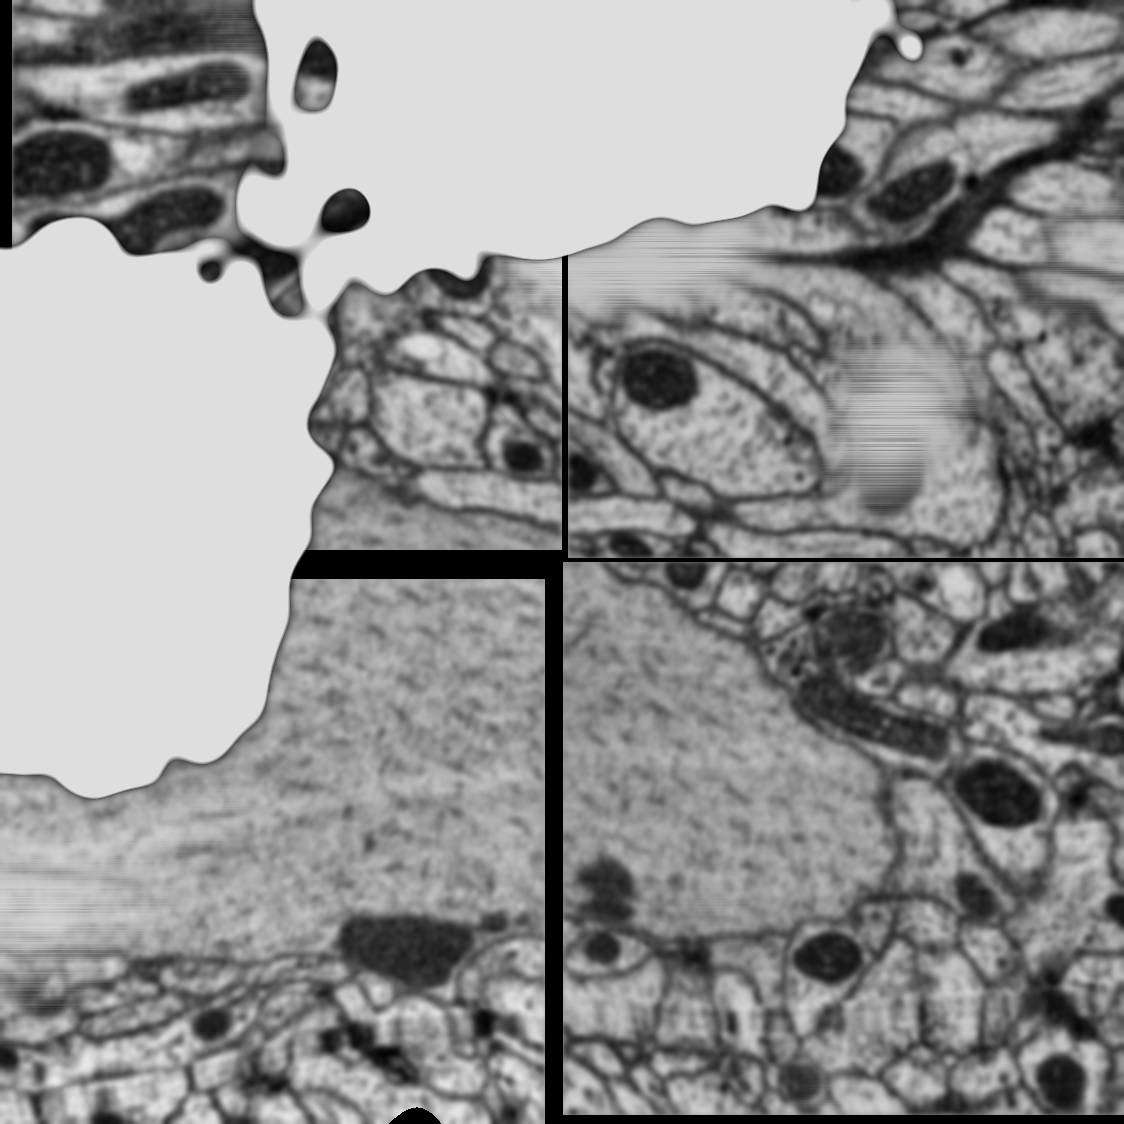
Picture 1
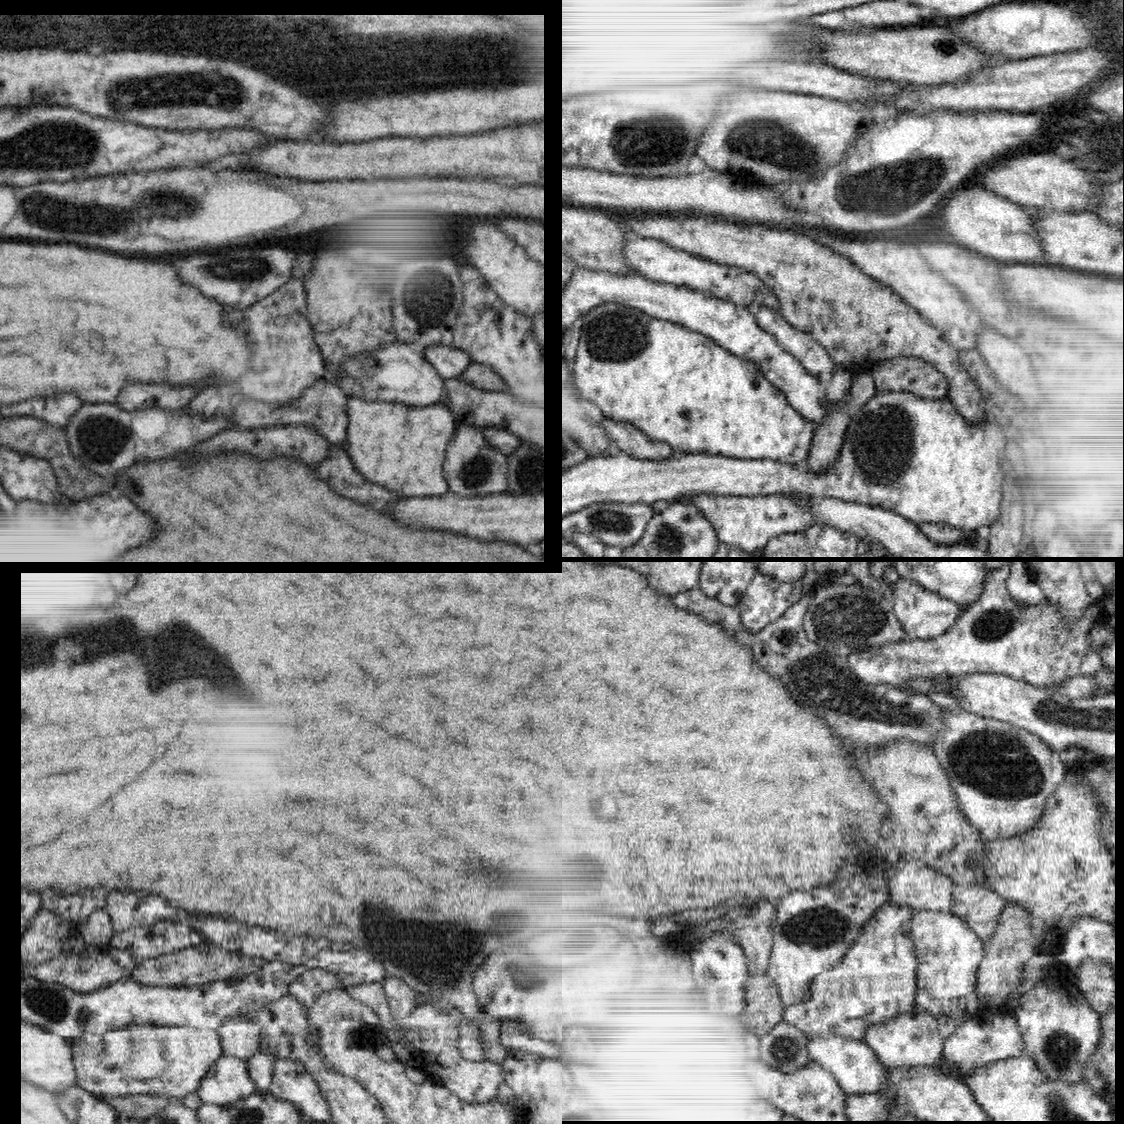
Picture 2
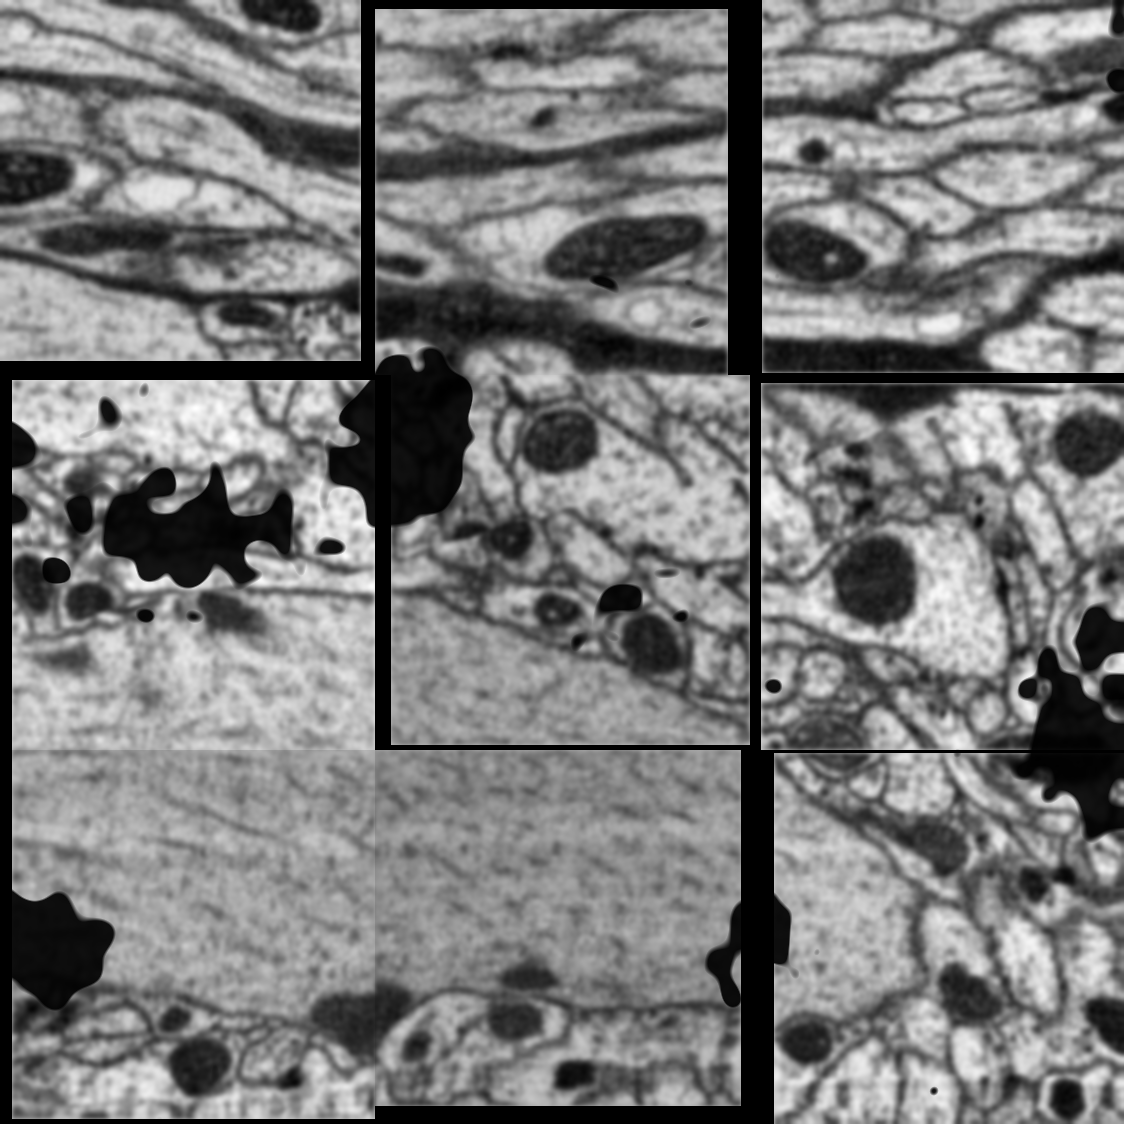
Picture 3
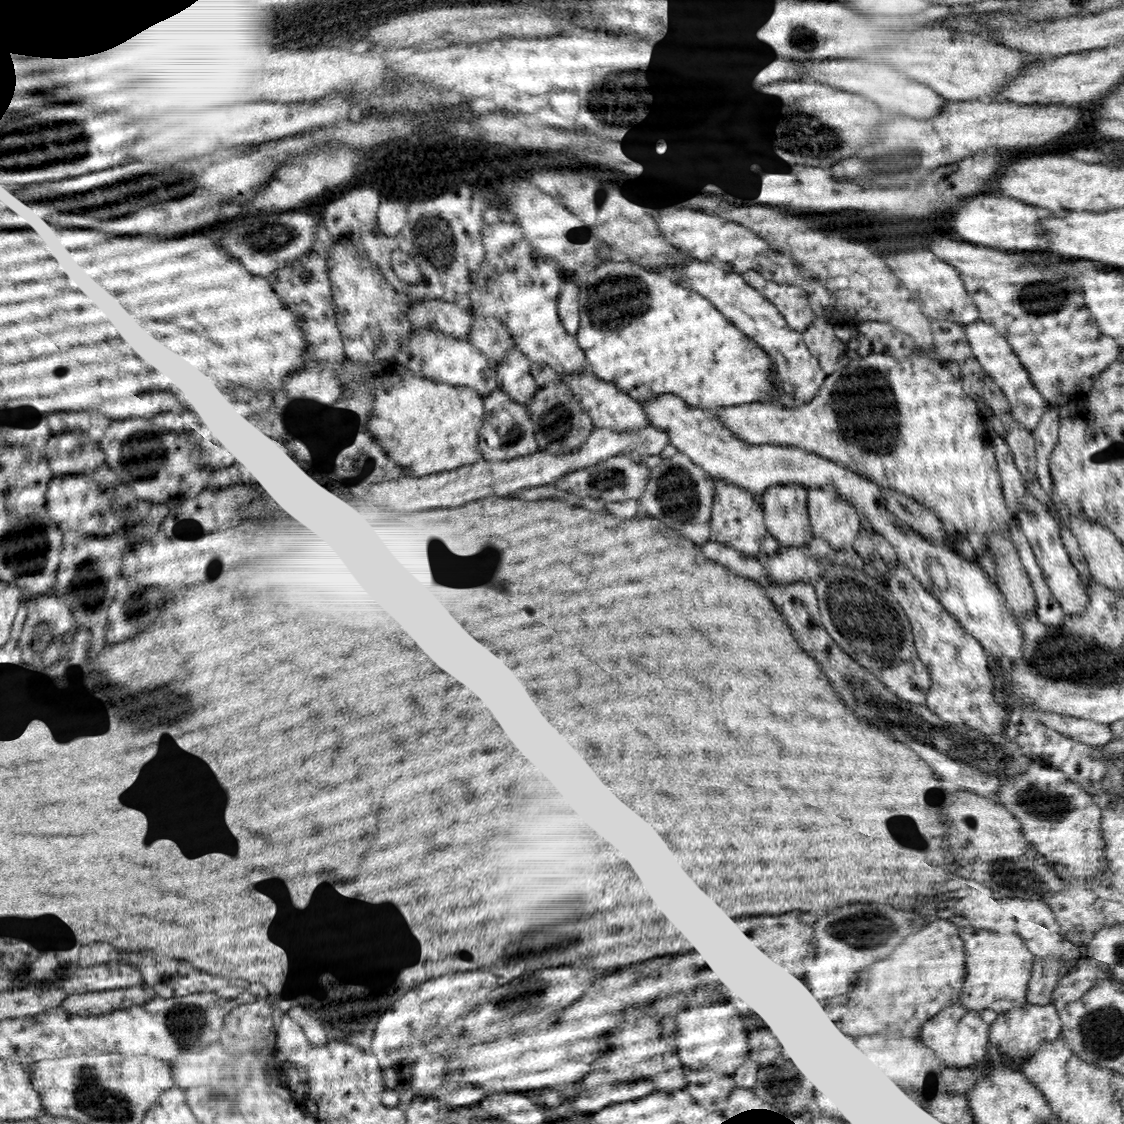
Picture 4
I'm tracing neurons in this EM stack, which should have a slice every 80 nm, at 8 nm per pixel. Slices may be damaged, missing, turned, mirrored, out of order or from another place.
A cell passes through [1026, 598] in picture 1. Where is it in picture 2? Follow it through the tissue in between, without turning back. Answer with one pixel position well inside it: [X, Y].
[1021, 584]

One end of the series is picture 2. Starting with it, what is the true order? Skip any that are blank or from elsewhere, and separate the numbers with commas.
2, 1, 4, 3

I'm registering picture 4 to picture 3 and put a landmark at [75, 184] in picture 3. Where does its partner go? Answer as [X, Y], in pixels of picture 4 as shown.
[87, 150]

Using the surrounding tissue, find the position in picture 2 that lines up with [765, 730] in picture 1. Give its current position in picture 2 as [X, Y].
[765, 716]

